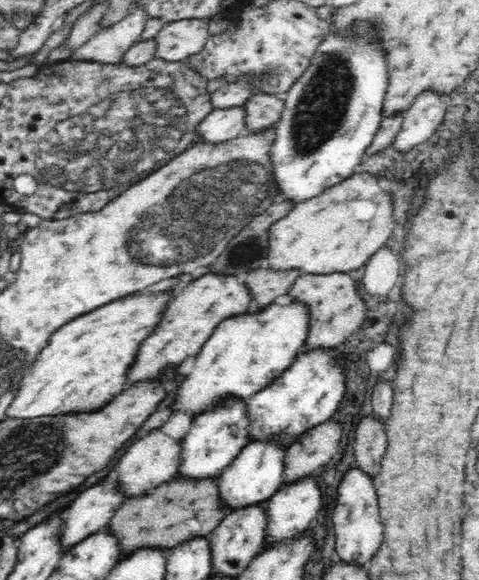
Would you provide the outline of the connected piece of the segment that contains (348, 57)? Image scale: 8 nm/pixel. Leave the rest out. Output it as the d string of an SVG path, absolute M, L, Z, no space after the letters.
M367 20L356 22L352 28L352 34L358 32L360 38L337 34L337 30L332 27L316 48L310 66L282 96L284 108L280 120L270 131L270 159L274 167L277 194L281 200L297 203L316 198L327 188L351 178L354 175L354 168L361 164L362 157L380 128L384 93L388 88L386 60L380 46L368 40L370 28L364 22Z

